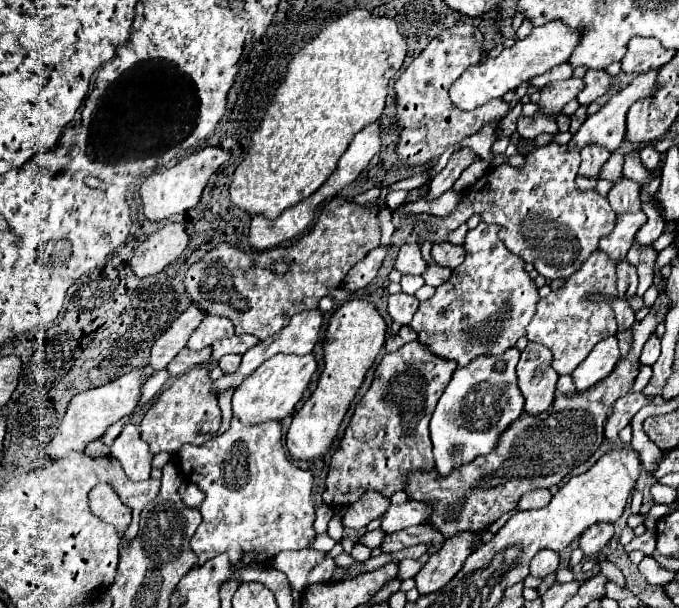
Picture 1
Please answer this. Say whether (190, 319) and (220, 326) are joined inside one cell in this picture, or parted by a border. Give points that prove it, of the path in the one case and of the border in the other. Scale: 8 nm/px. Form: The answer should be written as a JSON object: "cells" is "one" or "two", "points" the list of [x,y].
{"cells":"two","points":[[186,347],[186,343],[188,342],[190,335],[196,330],[196,327],[200,325],[200,323],[204,320],[204,317],[207,317],[207,315]]}

